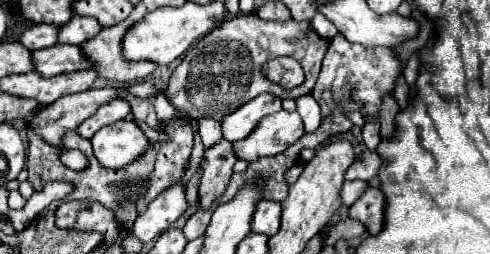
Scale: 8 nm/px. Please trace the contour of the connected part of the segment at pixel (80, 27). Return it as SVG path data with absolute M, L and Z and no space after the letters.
M73 16L73 20L69 20L69 24L61 26L59 32L59 42L63 44L83 44L85 40L91 40L93 36L97 36L97 32L101 32L101 24L89 16Z

